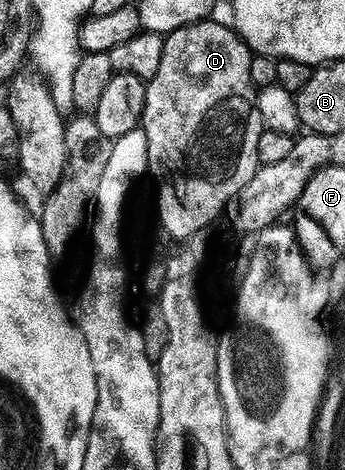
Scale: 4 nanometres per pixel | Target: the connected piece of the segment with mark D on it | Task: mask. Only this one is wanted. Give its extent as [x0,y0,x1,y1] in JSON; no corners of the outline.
[140,21,254,171]

